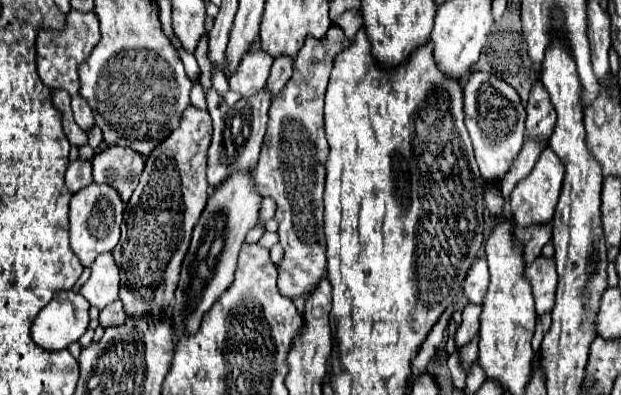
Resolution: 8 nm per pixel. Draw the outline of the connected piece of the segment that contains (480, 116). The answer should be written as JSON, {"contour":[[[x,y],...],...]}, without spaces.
{"contour":[[[472,71],[464,83],[464,113],[480,173],[484,181],[496,183],[506,175],[524,143],[526,111],[520,101],[520,95],[496,75]]]}

